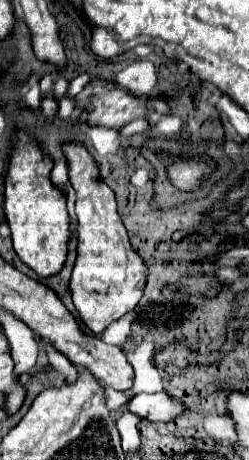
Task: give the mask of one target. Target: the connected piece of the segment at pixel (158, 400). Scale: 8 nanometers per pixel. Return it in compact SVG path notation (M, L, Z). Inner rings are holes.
M138 393L132 397L128 409L148 421L174 421L186 407L178 397L168 393Z

